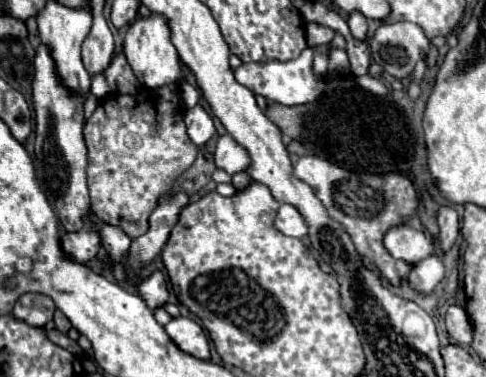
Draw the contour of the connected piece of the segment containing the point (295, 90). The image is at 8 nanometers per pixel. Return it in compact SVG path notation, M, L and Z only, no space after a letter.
M306 47L296 59L292 61L252 61L242 63L236 69L236 81L246 85L256 95L266 97L268 101L280 105L302 105L314 101L324 91L324 81L320 81L312 71L312 49Z

